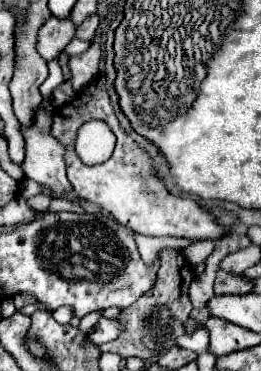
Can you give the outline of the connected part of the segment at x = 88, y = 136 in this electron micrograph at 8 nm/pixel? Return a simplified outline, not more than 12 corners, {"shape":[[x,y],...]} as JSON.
{"shape":[[103,120],[77,130],[75,150],[87,164],[103,164],[115,134]]}

